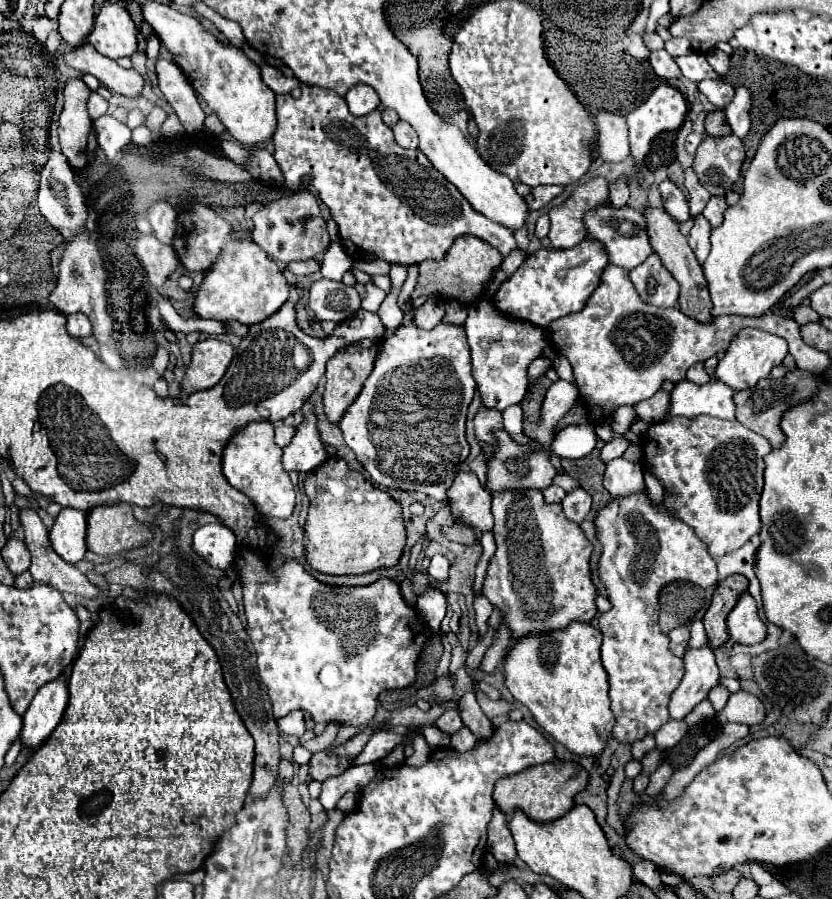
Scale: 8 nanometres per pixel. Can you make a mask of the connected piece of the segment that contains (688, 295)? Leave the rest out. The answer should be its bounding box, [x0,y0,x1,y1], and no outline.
[643,208,711,322]

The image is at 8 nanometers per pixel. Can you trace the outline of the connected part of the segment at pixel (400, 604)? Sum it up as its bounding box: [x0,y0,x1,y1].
[237,548,431,724]

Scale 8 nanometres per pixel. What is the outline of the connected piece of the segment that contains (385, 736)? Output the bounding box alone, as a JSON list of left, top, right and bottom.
[353,730,403,766]

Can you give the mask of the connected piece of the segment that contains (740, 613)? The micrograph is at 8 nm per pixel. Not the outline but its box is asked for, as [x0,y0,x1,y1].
[727,592,767,644]

